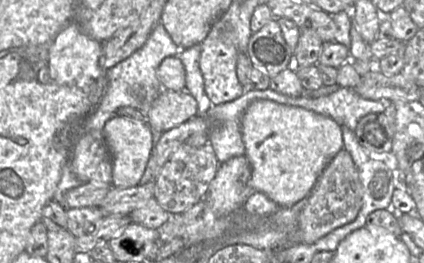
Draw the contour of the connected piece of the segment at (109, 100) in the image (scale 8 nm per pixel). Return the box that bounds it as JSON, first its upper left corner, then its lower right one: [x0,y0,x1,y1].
[85,22,180,132]

